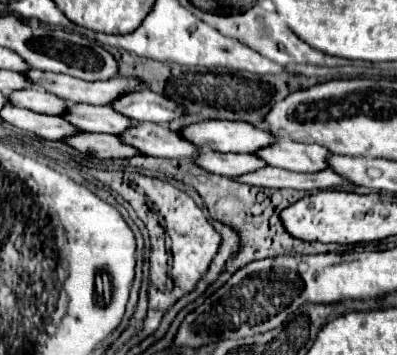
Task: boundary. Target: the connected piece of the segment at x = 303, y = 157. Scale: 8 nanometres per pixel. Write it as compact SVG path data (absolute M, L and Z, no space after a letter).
M278 139L272 147L254 151L258 159L264 159L270 167L280 167L286 171L312 173L326 169L326 157L330 155L320 145L304 145L290 139Z

